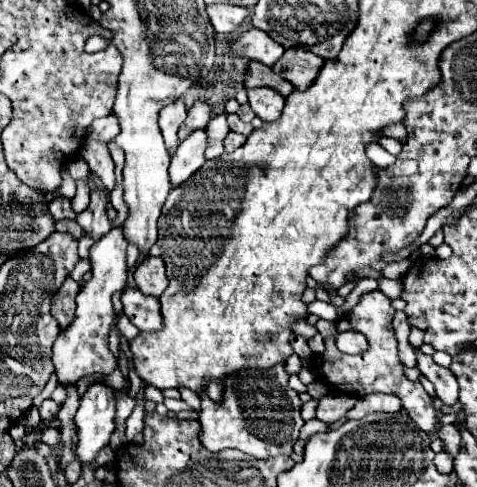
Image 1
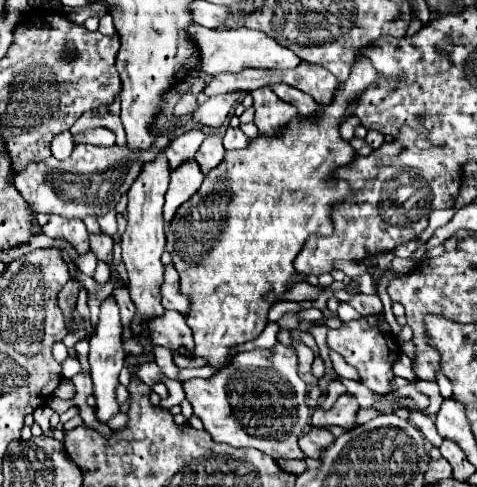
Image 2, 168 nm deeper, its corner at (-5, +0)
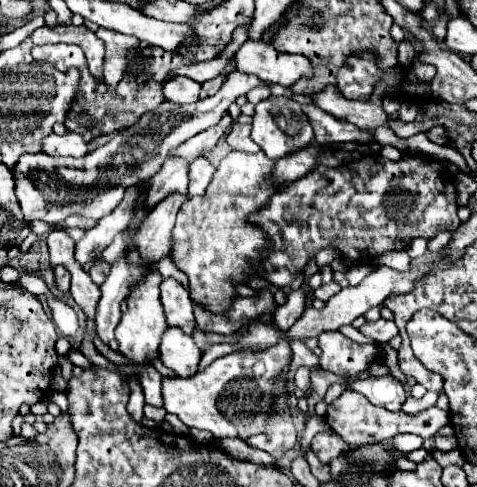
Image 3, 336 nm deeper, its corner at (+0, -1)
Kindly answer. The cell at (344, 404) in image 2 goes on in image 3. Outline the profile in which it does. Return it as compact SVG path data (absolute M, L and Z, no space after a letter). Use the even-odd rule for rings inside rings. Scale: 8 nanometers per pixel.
M343 390L343 394L327 408L325 418L327 418L327 424L333 428L333 432L337 432L349 446L365 446L367 442L389 442L389 438L403 434L403 432L413 432L423 438L431 438L435 434L435 432L409 430L409 428L417 426L417 420L413 420L415 416L409 416L401 410L389 412L385 408L377 408L363 394L357 394L353 390Z

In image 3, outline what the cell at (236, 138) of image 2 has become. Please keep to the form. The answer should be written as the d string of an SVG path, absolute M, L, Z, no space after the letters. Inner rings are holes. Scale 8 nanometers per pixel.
M235 122L231 128L231 134L227 136L227 142L233 150L241 152L259 152L259 146L251 140L251 124L239 124Z

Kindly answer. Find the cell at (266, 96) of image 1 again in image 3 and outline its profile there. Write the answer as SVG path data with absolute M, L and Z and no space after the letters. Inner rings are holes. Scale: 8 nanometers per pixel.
M271 96L269 100L263 100L257 104L255 116L253 116L253 132L251 138L261 146L261 150L267 154L267 158L271 160L279 160L295 150L301 150L305 146L309 146L315 138L313 128L309 124L307 114L303 114L303 108L299 106L299 102L289 100L289 98L275 98Z

